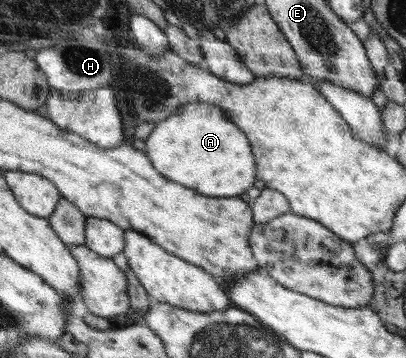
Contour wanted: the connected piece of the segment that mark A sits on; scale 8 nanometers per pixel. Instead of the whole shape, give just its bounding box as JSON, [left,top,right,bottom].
[144,103,256,197]

